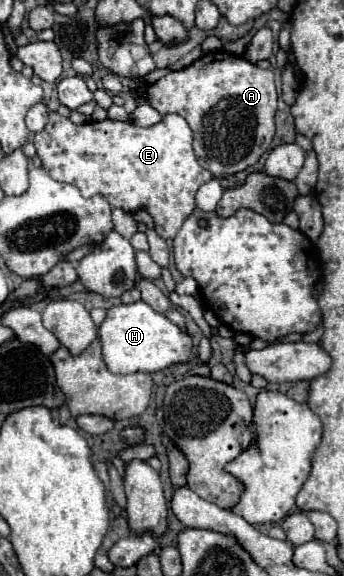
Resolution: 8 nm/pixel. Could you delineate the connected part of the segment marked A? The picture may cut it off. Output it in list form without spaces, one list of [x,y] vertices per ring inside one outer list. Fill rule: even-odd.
[[[224,49],[210,51],[182,71],[170,71],[162,79],[148,85],[148,103],[164,117],[178,113],[184,117],[194,133],[194,153],[198,163],[216,179],[240,173],[252,167],[268,149],[274,139],[274,113],[276,113],[276,85],[272,69],[260,69],[244,57],[226,53]]]

